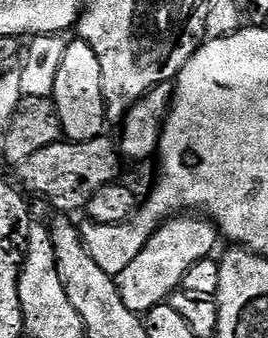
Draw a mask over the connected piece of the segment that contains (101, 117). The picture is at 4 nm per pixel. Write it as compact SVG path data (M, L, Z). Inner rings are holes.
M78 39L68 44L65 60L61 63L61 71L57 71L53 100L66 140L88 141L104 136L103 125L108 124L107 104L101 91L101 63L97 63L97 55L93 55L93 47Z

